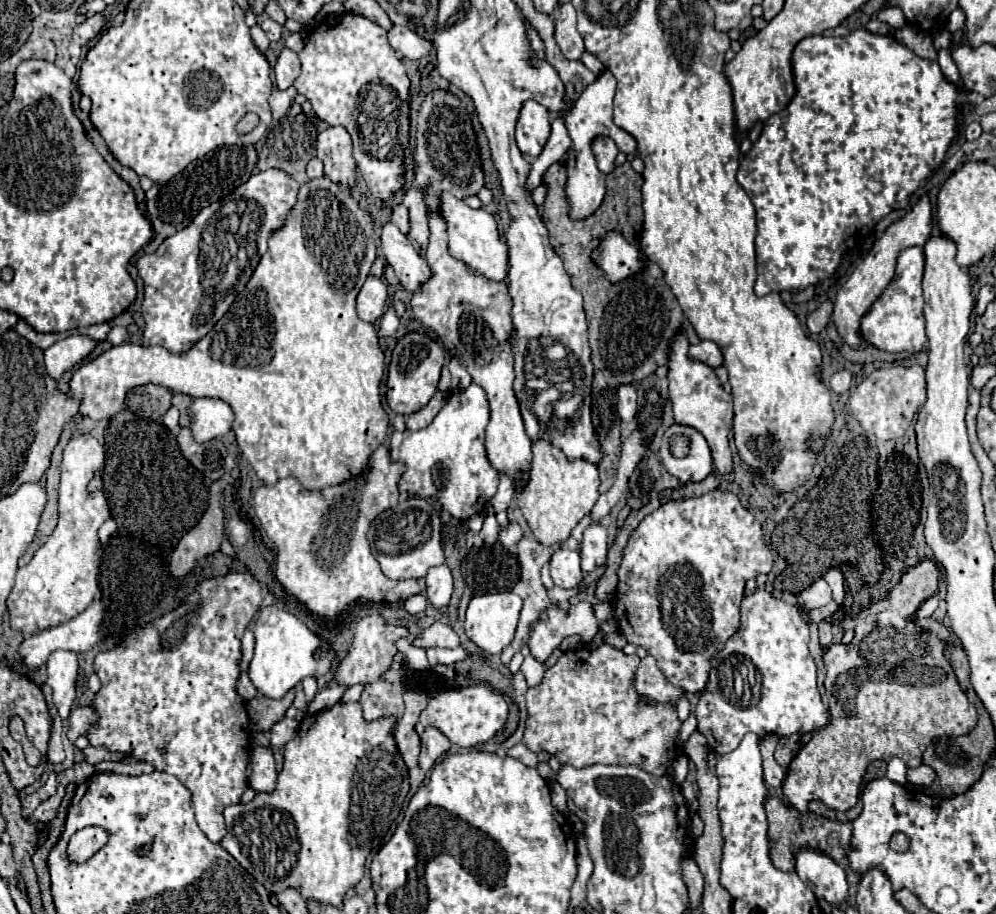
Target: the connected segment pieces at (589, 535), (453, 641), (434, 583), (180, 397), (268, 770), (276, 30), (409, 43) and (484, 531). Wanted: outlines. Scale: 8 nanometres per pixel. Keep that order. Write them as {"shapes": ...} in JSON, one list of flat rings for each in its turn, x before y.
{"shapes":[[[591,524,583,532,583,546,581,546,581,568,583,572,591,572,605,562,605,554,609,548,607,528,601,524]],[[433,622,431,626,427,626,425,630,423,630,423,634,421,636,417,636,413,642,411,642,413,646,417,646,417,648,457,648,459,646,459,638,457,638,457,634,455,634,455,630,449,626,449,624,445,624,445,622]],[[445,564,429,570,425,594,429,598,429,604,435,608,443,608,449,604,453,594,453,578,451,578,451,570]],[[173,394,173,404,181,412,181,426,189,426,189,408,191,408,191,402,193,402,193,398,189,398,187,394]],[[253,748,249,760,249,786,255,792,273,792,277,782,275,760,269,748]],[[265,18,265,20,261,22,261,28,263,28,263,32,267,34,267,38,269,38,271,42,279,42,283,28,281,28,277,22,273,22,271,18]],[[393,26,389,32,389,44,395,52,399,52,401,56,409,58,409,60,419,60,423,58,429,50,431,50,431,42,427,42,425,38,417,36,415,32,411,32,405,26]],[[487,516,485,522,483,522,483,528,479,532,479,536,487,542,487,544,495,544,497,542,497,532,499,532,499,524,495,520,495,516]]]}

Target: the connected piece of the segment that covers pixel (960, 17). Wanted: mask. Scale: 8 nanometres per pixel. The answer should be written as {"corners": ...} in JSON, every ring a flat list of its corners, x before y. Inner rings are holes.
{"corners":[[957,8,957,10,951,12,949,22,947,22,947,28,949,28,951,32,957,32,957,30,963,30,963,28,965,28,965,14,963,14,961,8]]}

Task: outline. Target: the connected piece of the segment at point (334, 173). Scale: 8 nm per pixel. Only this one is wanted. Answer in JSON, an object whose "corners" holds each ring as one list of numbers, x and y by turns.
{"corners":[[333,126,317,136,317,156,325,164,325,176,343,186,355,184,355,162,351,156,351,138,343,126]]}

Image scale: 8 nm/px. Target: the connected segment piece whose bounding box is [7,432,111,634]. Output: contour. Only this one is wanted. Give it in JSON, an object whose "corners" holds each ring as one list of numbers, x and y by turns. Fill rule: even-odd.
{"corners":[[83,432,73,436,63,448,63,464,61,464,61,484,59,484,59,522,49,536,49,540,35,552,31,562,17,570,15,586,7,598,7,608,11,614,11,626,23,634,35,634,37,630,47,630,59,626,61,622,69,622,77,614,81,614,97,592,97,530,105,520,111,518,111,510,107,508,107,500,101,492,89,494,89,482,95,472,103,468,103,446,91,434]]}

